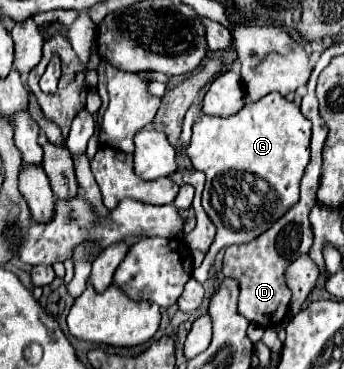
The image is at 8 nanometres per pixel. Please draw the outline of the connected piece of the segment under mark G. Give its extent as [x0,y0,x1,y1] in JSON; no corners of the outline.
[187,94,311,260]

